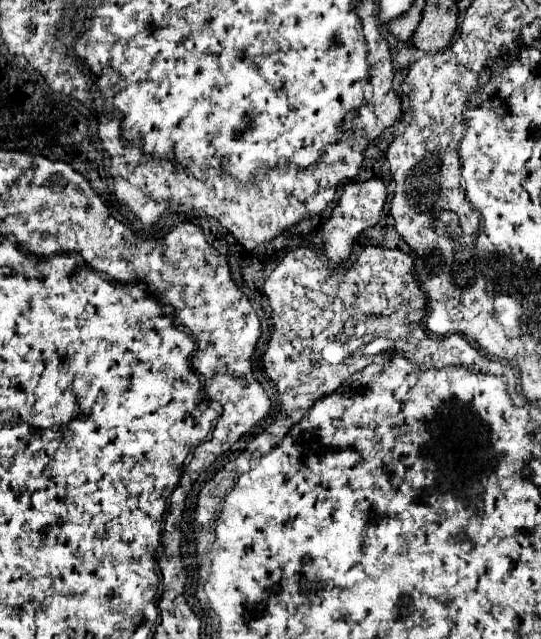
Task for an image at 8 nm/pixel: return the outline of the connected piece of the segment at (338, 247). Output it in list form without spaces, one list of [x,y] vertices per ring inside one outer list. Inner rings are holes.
[[[370,179],[370,181],[364,181],[364,183],[348,181],[348,183],[344,185],[344,193],[342,193],[338,205],[332,209],[332,217],[330,217],[330,219],[326,221],[326,225],[324,225],[326,257],[328,257],[328,261],[330,261],[334,267],[348,261],[348,257],[350,257],[350,253],[352,253],[352,247],[354,247],[358,235],[360,235],[364,229],[374,227],[374,225],[380,223],[386,197],[388,197],[388,189],[386,189],[386,183],[384,183],[382,179]]]

